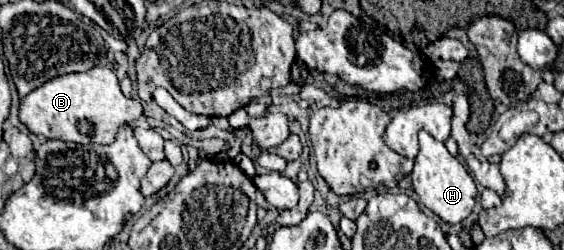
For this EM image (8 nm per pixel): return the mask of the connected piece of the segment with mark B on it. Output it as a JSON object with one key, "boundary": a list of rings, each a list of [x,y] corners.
{"boundary":[[[94,66],[88,72],[64,74],[44,82],[20,102],[20,122],[34,134],[50,140],[66,140],[86,144],[86,122],[90,140],[96,144],[112,144],[120,124],[128,124],[143,115],[140,101],[124,98],[116,72],[108,66]]]}

